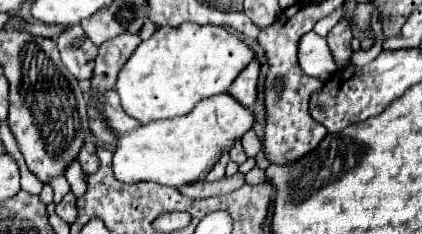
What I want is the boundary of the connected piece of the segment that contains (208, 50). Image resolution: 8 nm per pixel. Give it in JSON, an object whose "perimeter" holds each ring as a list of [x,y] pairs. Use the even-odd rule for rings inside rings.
{"perimeter":[[[181,24],[179,28],[157,28],[153,36],[137,46],[133,56],[121,68],[117,92],[123,110],[141,120],[165,120],[189,114],[201,100],[227,92],[255,52],[223,26]]]}

